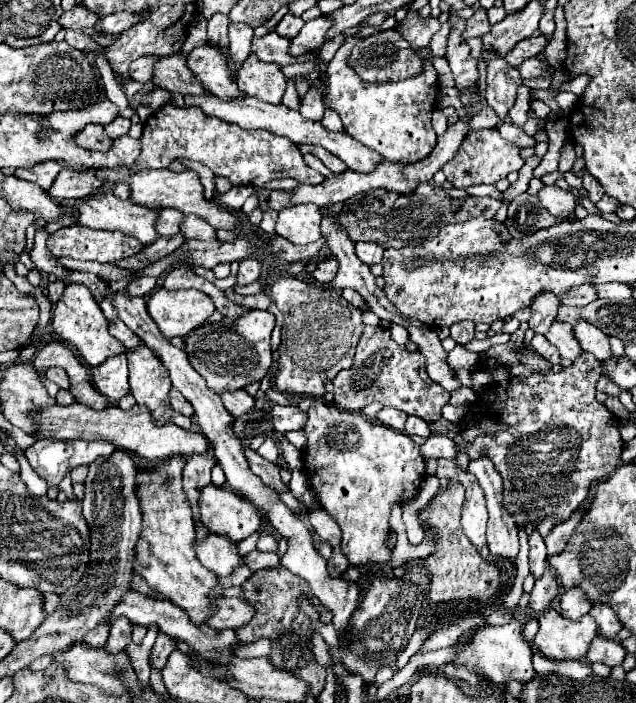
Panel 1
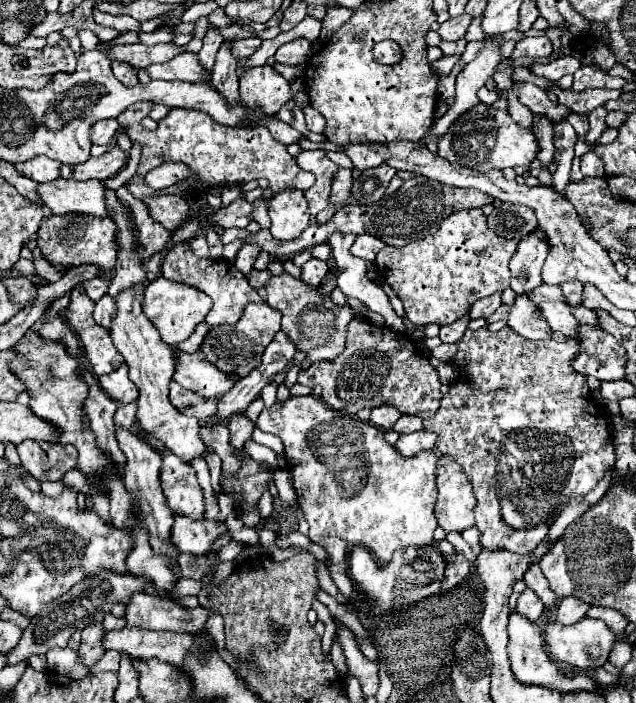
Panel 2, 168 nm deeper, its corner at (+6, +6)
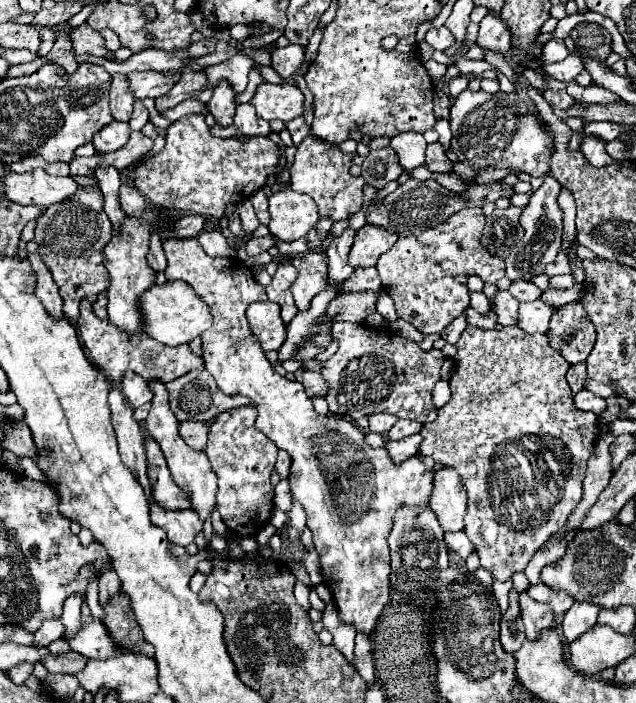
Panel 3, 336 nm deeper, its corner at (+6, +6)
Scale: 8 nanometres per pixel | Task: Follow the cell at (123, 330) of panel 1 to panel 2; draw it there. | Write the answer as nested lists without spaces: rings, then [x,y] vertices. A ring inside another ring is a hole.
[[[105,294],[99,302],[97,302],[97,306],[95,306],[95,322],[97,324],[101,324],[101,326],[109,326],[111,324],[111,314],[113,314],[113,308],[115,308],[115,304],[113,304],[115,300],[109,296],[109,294]]]

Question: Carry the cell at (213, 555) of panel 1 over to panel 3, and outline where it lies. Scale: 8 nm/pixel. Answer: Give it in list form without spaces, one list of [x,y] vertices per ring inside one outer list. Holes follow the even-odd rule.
[[[159,504],[151,506],[151,522],[167,532],[167,538],[177,546],[193,544],[201,532],[201,520],[195,510],[167,510]]]

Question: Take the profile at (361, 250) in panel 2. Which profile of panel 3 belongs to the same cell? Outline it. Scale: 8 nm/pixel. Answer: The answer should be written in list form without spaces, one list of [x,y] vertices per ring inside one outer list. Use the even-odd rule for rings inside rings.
[[[363,226],[355,234],[355,244],[351,246],[349,252],[349,262],[353,268],[367,268],[375,266],[379,256],[387,252],[395,244],[397,236],[389,234],[387,230],[381,230],[377,226]]]

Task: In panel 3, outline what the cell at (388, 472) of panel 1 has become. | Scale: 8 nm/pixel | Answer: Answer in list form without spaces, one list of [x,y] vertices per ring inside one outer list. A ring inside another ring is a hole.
[[[167,238],[163,242],[163,250],[167,256],[165,278],[169,282],[183,280],[195,288],[197,296],[209,304],[213,314],[213,326],[201,334],[203,340],[203,360],[205,370],[215,378],[215,384],[225,394],[241,394],[249,396],[257,406],[257,422],[255,426],[277,444],[277,448],[285,448],[291,456],[291,474],[289,484],[293,498],[303,506],[307,514],[307,528],[313,532],[313,544],[321,560],[321,574],[325,578],[325,586],[333,592],[339,618],[343,622],[351,622],[357,630],[373,630],[381,610],[389,598],[389,544],[387,538],[393,528],[393,516],[405,508],[427,508],[433,492],[435,470],[429,470],[415,456],[407,458],[401,464],[395,464],[385,448],[371,448],[365,442],[365,432],[355,424],[337,418],[333,414],[319,416],[313,410],[311,398],[307,398],[303,386],[299,382],[291,382],[285,376],[279,376],[271,362],[265,358],[261,346],[251,338],[251,330],[245,318],[245,308],[251,302],[267,302],[265,288],[257,284],[253,272],[237,258],[211,258],[205,254],[197,238]]]

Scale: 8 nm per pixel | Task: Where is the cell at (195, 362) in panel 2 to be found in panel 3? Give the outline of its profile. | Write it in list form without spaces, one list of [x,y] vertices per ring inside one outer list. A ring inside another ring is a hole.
[[[81,300],[81,314],[79,320],[75,322],[79,336],[85,344],[85,348],[91,354],[93,364],[113,382],[119,382],[119,378],[123,378],[123,374],[127,370],[133,370],[135,374],[147,378],[147,380],[161,380],[161,382],[169,382],[175,380],[187,372],[193,370],[203,370],[203,358],[195,356],[189,348],[189,344],[181,344],[181,346],[163,346],[159,342],[155,342],[151,336],[135,336],[135,338],[123,338],[123,334],[119,334],[115,330],[115,326],[111,326],[111,322],[101,320],[93,314],[91,302],[89,300]]]

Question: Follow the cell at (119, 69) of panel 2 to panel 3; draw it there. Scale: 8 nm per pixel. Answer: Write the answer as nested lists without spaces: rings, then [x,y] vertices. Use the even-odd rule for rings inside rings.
[[[113,74],[113,82],[111,82],[111,114],[115,120],[121,122],[129,122],[131,112],[133,112],[133,92],[129,86],[127,76],[123,74]]]

